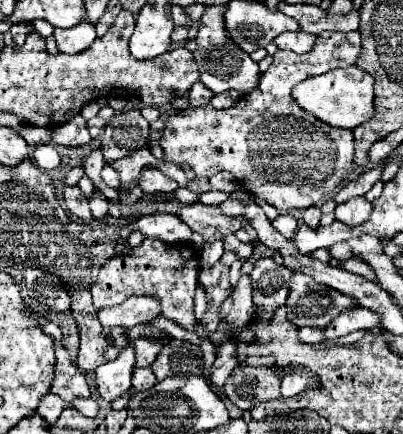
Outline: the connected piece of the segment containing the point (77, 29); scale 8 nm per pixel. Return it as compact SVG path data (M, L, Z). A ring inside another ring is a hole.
M78 24L74 28L58 28L58 50L64 54L78 54L86 50L96 40L96 30L92 24Z

